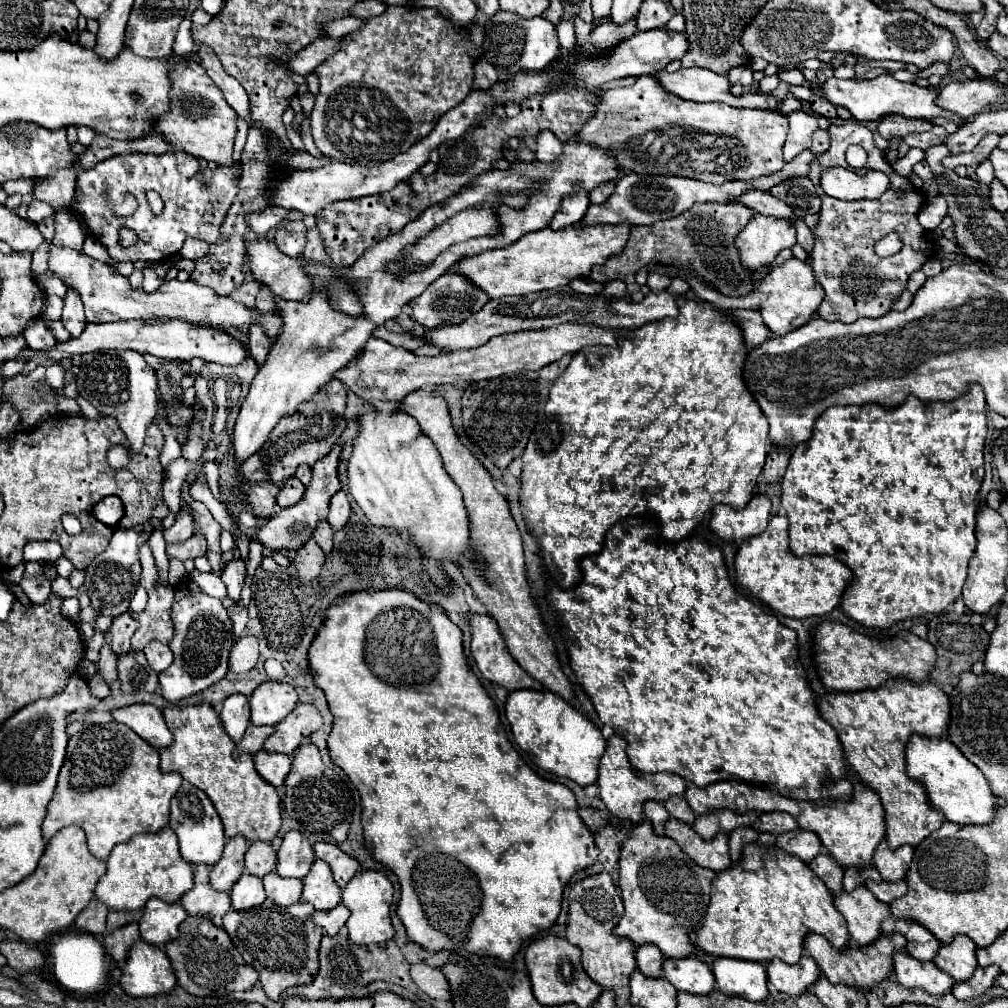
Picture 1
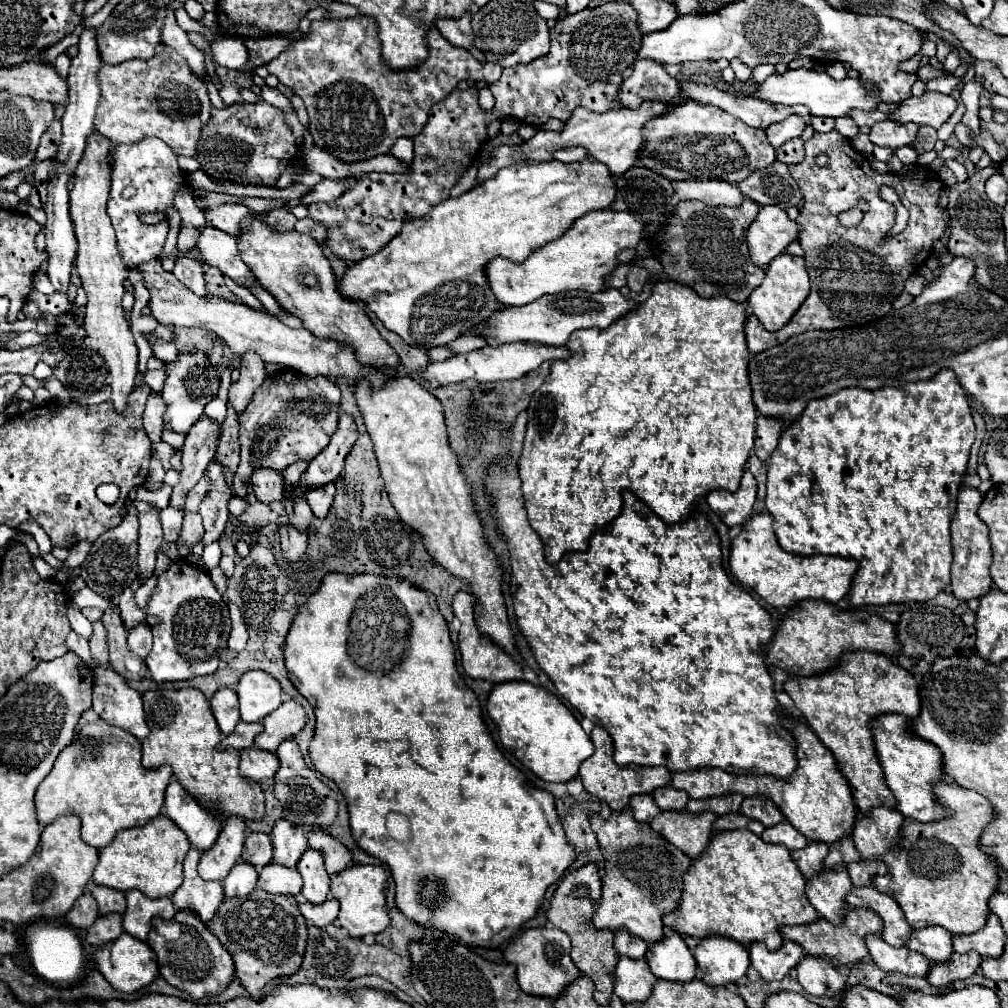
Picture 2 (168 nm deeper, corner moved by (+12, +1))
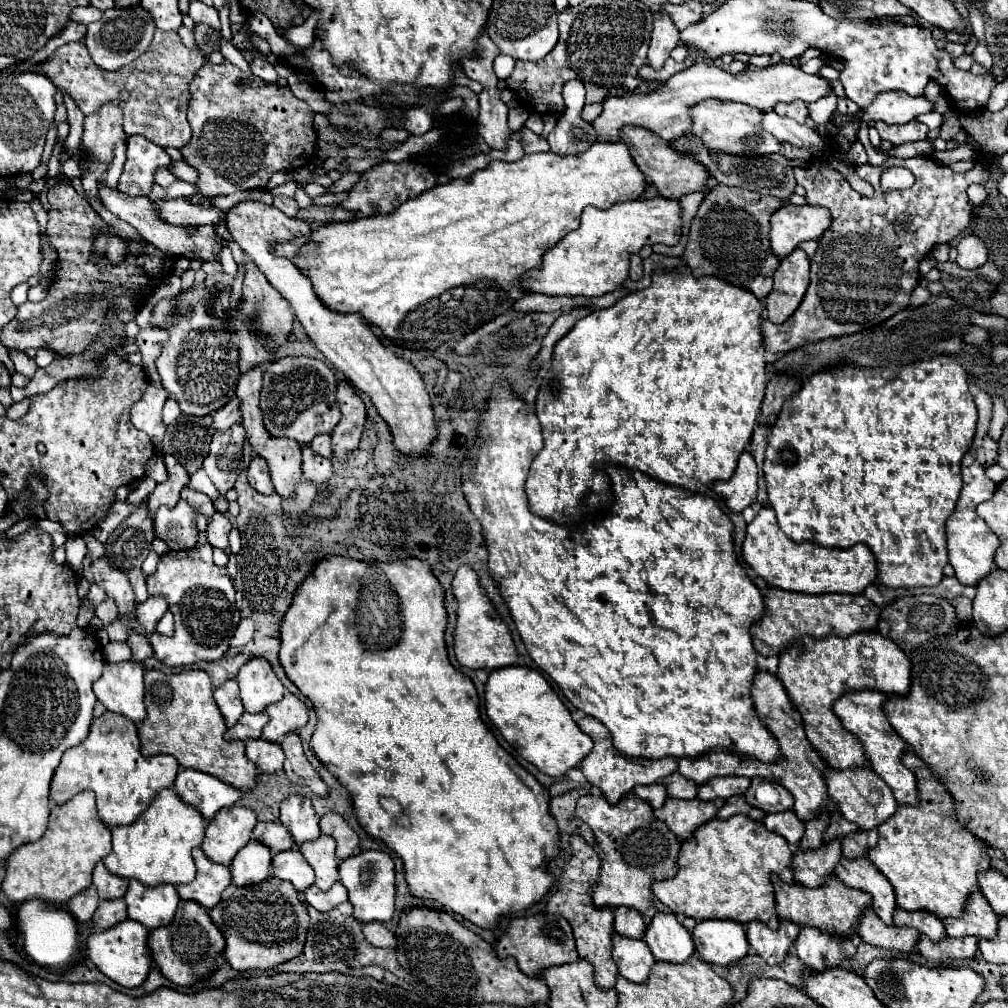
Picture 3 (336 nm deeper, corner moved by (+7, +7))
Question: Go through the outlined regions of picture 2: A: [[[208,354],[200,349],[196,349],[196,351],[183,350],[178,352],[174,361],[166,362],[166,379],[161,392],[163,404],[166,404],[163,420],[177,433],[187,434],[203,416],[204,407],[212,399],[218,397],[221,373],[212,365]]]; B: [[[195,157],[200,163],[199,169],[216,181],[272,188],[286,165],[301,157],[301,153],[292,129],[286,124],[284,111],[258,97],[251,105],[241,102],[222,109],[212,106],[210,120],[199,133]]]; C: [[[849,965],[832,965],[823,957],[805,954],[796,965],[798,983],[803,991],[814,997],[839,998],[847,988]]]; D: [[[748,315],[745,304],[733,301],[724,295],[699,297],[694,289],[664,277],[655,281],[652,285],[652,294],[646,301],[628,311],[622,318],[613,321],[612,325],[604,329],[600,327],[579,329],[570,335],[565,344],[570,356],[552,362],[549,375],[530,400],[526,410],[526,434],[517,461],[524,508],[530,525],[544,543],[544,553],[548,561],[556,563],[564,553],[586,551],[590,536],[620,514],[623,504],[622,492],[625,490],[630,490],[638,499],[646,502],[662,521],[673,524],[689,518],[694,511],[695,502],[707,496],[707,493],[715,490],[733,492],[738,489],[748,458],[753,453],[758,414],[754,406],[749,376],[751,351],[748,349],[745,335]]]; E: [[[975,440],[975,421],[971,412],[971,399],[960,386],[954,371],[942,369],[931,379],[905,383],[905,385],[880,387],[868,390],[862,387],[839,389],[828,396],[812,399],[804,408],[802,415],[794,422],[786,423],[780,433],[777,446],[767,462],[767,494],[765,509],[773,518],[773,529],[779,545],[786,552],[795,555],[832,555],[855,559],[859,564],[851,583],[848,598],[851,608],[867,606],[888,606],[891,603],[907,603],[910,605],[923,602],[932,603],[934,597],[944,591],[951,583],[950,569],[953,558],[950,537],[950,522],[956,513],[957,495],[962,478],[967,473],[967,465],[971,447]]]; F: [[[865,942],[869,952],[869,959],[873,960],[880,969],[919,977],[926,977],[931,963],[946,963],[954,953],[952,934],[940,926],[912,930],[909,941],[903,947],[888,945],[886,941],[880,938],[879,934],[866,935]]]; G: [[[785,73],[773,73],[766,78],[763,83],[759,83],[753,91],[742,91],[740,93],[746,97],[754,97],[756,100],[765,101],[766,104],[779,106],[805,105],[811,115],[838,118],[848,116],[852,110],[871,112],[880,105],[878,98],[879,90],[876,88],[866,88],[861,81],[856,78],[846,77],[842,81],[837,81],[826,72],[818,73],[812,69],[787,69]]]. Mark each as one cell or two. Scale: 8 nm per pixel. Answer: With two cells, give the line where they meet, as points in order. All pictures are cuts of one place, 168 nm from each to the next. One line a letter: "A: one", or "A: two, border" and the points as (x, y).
A: one
B: one
C: one
D: one
E: one
F: two, border (904, 946), (920, 952), (931, 962)
G: one

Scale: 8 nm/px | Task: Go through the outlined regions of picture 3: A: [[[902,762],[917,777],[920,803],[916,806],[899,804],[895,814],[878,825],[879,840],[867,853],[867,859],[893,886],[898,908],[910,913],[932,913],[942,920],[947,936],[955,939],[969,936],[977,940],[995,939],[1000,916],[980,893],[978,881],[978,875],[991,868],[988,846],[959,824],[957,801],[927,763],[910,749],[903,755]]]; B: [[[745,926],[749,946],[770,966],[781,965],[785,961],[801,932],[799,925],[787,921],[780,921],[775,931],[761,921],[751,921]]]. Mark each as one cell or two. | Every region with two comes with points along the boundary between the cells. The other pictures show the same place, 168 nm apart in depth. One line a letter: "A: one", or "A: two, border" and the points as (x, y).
A: two, border (979, 892), (975, 891), (968, 898), (961, 916), (942, 920)
B: one

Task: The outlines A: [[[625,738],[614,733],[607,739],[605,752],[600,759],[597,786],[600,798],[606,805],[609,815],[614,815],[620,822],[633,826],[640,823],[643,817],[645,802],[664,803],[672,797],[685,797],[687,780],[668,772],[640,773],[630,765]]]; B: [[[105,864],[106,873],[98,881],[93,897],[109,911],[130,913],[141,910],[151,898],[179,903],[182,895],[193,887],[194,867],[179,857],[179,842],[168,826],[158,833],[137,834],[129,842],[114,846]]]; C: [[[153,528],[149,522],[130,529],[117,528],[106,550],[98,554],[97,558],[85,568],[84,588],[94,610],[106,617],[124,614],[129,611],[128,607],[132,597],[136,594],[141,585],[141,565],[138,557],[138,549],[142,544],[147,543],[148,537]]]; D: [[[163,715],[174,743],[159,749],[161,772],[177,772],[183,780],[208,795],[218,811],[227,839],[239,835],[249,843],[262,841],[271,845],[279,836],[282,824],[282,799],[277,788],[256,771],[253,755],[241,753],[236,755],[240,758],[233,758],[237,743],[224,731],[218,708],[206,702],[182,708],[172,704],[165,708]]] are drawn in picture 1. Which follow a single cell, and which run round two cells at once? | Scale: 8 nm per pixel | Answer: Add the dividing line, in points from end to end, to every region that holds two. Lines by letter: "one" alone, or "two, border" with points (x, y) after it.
A: one
B: one
C: one
D: one

